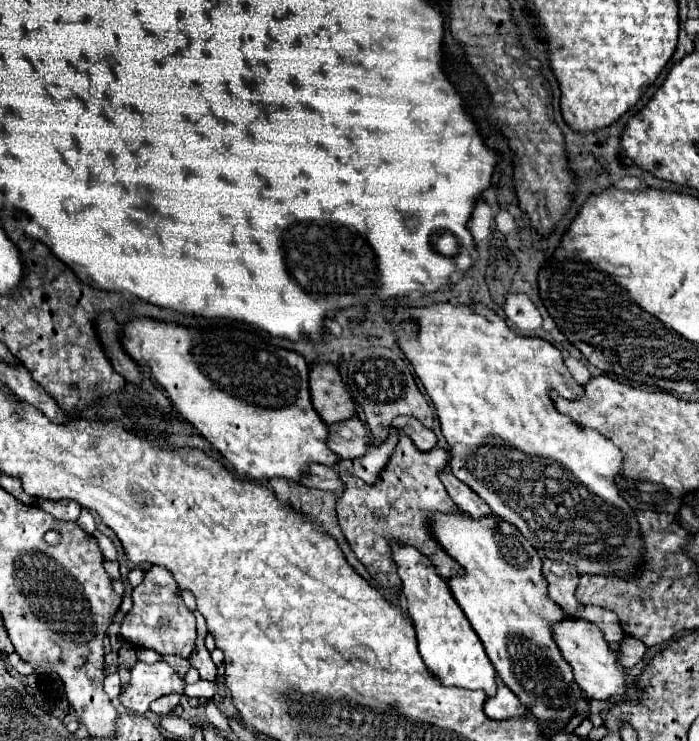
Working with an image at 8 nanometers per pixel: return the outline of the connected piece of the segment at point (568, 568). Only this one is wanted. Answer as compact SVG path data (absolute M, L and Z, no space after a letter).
M543 558L543 576L547 580L547 592L551 600L555 600L567 616L573 616L573 612L579 608L579 602L575 600L575 588L579 582L577 568L567 562Z

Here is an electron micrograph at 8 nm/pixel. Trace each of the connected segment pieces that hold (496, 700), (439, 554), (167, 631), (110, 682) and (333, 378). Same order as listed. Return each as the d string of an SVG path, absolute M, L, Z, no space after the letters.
M497 678L497 694L485 700L485 714L493 720L507 720L515 716L525 716L527 708L519 702L519 698Z
M399 436L399 442L375 484L363 484L363 480L353 476L341 476L345 490L339 494L335 506L339 526L359 562L379 584L387 588L401 588L397 566L389 548L389 540L393 538L417 548L423 556L427 556L433 562L439 576L449 578L461 572L459 564L455 564L455 560L443 554L443 548L439 548L429 534L429 518L435 512L461 514L461 510L455 508L455 504L451 504L451 498L447 496L447 490L439 480L439 470L447 468L447 460L447 450L433 448L429 452L419 452L411 444L411 440L407 440L407 436Z
M151 566L145 570L143 582L133 588L133 608L125 614L121 624L121 636L131 642L135 648L151 648L159 654L175 654L181 658L189 658L195 640L195 616L187 610L179 596L179 588L171 574L163 566Z
M107 674L105 678L105 692L111 700L117 700L119 698L119 692L121 692L121 682L119 682L119 674Z
M327 362L311 364L309 390L313 408L325 424L335 424L353 416L353 400L343 386L337 366Z

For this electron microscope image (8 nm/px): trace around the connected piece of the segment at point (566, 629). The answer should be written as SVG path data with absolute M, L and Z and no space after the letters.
M563 618L561 622L553 624L551 630L553 630L553 640L559 646L559 652L563 660L571 666L573 680L579 684L585 698L607 700L609 696L627 692L627 680L623 674L625 668L617 664L617 652L609 650L601 630L595 624L583 618Z

